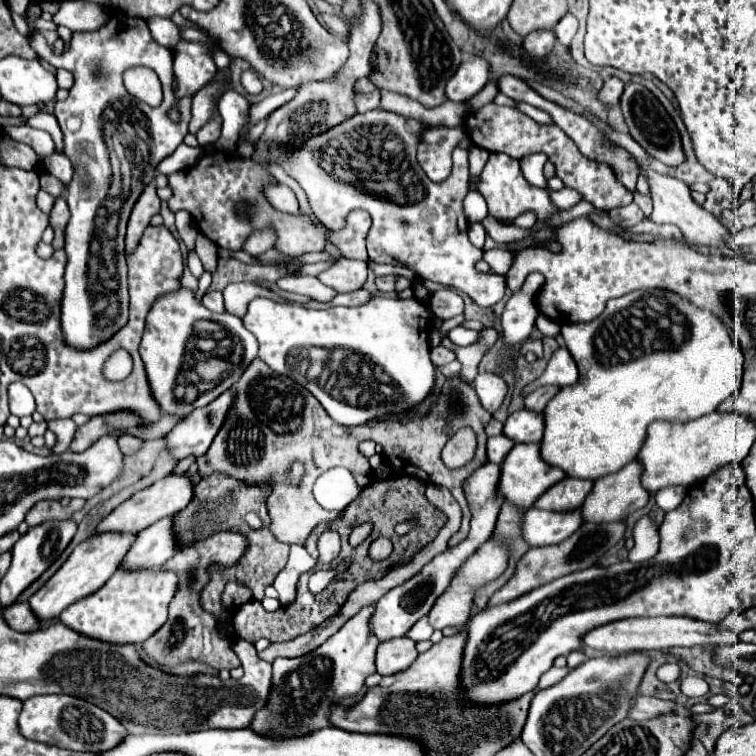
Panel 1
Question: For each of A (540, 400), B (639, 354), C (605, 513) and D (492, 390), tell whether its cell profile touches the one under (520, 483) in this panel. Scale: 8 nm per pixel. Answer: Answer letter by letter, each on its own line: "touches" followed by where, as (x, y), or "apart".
A: apart
B: touches (550, 464)
C: apart
D: apart

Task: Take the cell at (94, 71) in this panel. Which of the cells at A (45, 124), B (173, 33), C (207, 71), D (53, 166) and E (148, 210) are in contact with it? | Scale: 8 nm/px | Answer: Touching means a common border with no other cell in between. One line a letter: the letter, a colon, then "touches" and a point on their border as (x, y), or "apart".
A: touches (60, 130)
B: touches (154, 38)
C: touches (173, 62)
D: touches (72, 167)
E: touches (129, 217)

